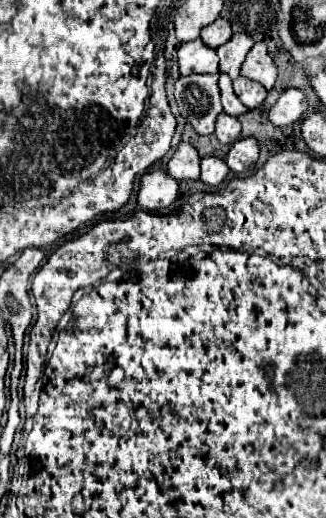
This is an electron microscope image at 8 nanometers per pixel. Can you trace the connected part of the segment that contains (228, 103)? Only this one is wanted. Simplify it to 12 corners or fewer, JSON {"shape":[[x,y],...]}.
{"shape":[[221,73],[219,89],[223,111],[243,115],[249,109],[237,99],[231,79]]}

